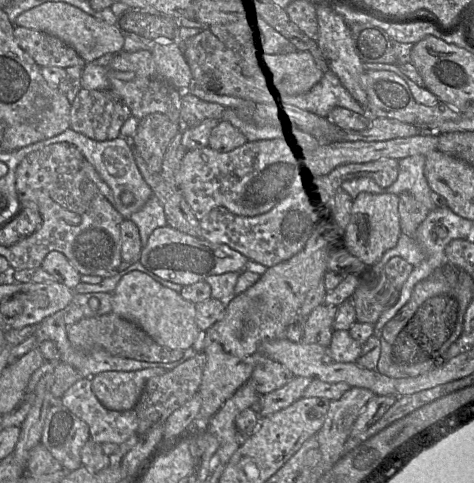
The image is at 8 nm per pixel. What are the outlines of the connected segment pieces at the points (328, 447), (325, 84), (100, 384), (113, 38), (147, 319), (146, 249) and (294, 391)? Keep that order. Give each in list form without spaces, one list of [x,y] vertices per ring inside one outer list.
[[[351,387],[338,400],[330,401],[322,427],[316,434],[322,461],[342,457],[343,446],[366,404],[375,394],[366,388]]]
[[[331,70],[324,73],[320,81],[309,91],[299,97],[292,97],[290,100],[301,110],[323,117],[326,117],[337,106],[358,114],[367,113]]]
[[[146,368],[136,371],[104,371],[91,377],[91,389],[99,402],[107,409],[126,411],[134,409],[146,382],[154,376],[163,375],[164,368]]]
[[[45,2],[24,11],[16,18],[15,26],[42,31],[59,38],[71,46],[86,63],[93,62],[105,54],[121,52],[125,41],[121,27],[98,20],[63,2]]]
[[[131,271],[122,276],[112,292],[111,305],[113,313],[141,328],[163,347],[185,351],[199,337],[195,304],[141,271]]]
[[[168,225],[156,228],[151,233],[147,244],[141,250],[139,262],[158,277],[181,286],[204,281],[211,275],[240,273],[251,266],[246,257],[227,245],[190,236]]]
[[[294,376],[283,387],[265,395],[260,395],[258,401],[260,418],[282,410],[302,398],[304,390],[311,381],[312,379],[308,377]]]

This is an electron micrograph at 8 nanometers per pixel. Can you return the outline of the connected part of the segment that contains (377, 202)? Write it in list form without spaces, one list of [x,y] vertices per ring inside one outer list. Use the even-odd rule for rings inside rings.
[[[361,192],[358,194],[346,215],[335,248],[357,260],[361,265],[369,265],[377,260],[397,244],[402,234],[398,204],[398,196],[392,193]]]

